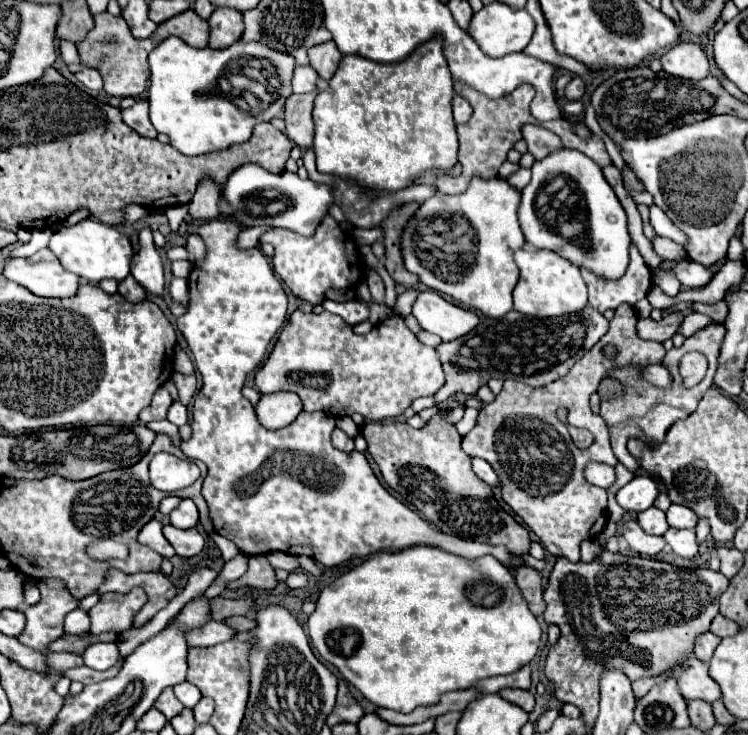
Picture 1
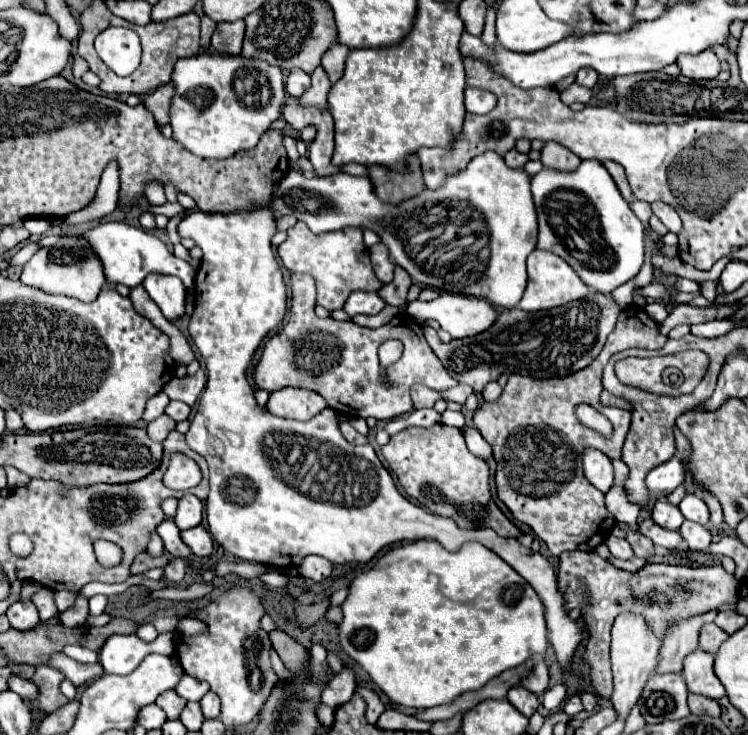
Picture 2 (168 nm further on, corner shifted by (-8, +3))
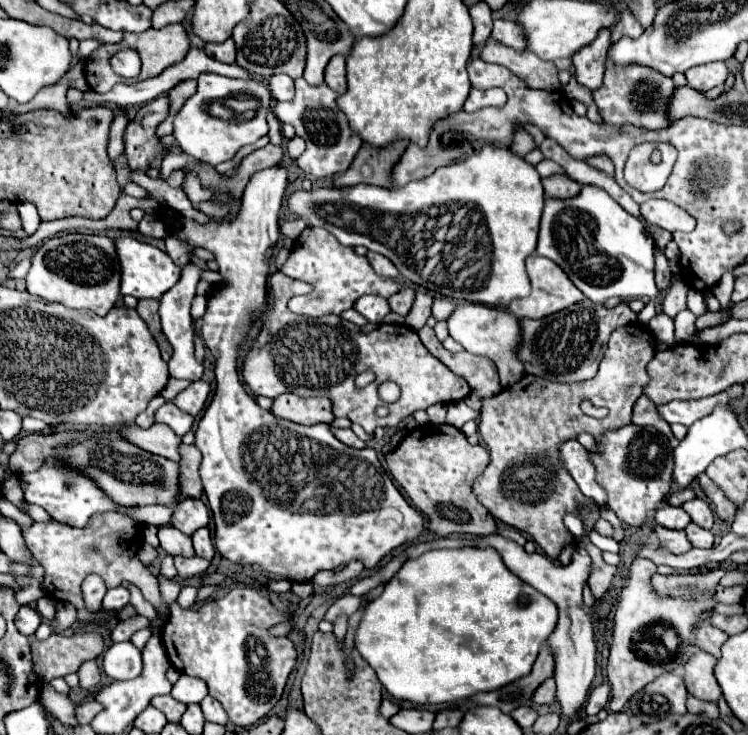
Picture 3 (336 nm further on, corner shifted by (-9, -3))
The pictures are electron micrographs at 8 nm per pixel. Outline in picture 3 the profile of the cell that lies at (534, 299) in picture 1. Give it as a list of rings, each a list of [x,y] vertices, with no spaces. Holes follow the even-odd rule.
[[[529,255],[525,261],[527,267],[527,275],[531,279],[531,293],[525,299],[515,299],[513,303],[509,303],[509,311],[519,317],[519,319],[541,319],[545,315],[557,313],[581,299],[585,299],[585,295],[581,295],[581,291],[577,291],[577,287],[573,287],[573,283],[569,283],[569,277],[561,271],[561,267],[557,267],[557,263],[539,257],[539,255]]]

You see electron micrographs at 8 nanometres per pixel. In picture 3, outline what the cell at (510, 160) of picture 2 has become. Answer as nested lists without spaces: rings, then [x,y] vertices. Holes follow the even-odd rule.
[[[515,129],[515,139],[513,139],[513,145],[511,145],[511,149],[513,149],[513,153],[517,151],[517,155],[521,155],[521,157],[525,157],[529,151],[533,151],[537,145],[535,145],[535,141],[533,141],[533,137],[525,131],[525,129]]]

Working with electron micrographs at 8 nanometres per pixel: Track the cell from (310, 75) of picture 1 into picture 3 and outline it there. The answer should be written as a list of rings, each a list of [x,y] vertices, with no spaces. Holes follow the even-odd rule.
[[[273,75],[269,79],[269,91],[275,101],[289,101],[295,95],[293,79],[289,75]]]

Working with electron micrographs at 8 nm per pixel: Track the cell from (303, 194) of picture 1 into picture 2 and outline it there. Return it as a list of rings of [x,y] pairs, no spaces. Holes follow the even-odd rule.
[[[492,151],[474,157],[462,173],[448,177],[440,189],[424,189],[418,197],[404,201],[398,207],[384,205],[376,197],[368,177],[338,173],[330,177],[306,179],[302,173],[290,171],[272,193],[270,209],[274,215],[292,215],[298,221],[304,221],[316,235],[352,225],[372,229],[388,247],[390,259],[404,267],[416,283],[446,293],[480,297],[500,309],[514,309],[522,299],[526,289],[526,257],[536,249],[538,235],[530,177],[524,169],[506,167],[504,159]]]

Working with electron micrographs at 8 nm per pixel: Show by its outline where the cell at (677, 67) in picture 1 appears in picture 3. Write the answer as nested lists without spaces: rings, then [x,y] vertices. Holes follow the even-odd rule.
[[[715,61],[715,63],[705,63],[705,65],[697,65],[689,71],[685,71],[685,77],[689,81],[689,87],[697,89],[697,91],[709,91],[713,87],[719,87],[725,83],[729,75],[729,69],[723,61]]]

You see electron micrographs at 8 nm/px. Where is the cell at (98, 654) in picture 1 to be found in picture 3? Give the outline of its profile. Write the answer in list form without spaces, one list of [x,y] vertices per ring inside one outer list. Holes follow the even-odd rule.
[[[115,643],[103,657],[103,671],[115,681],[127,681],[141,673],[141,651],[131,643]]]

